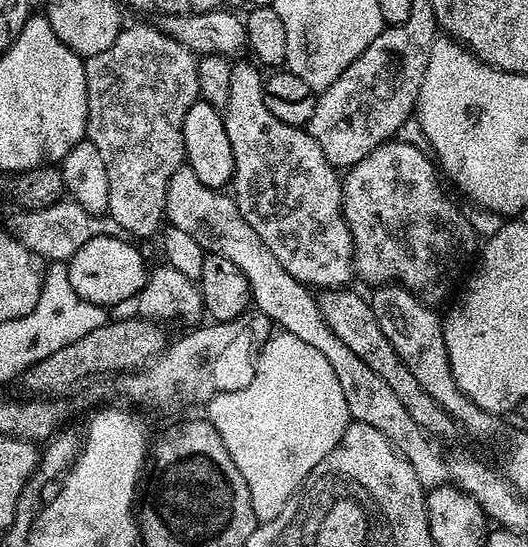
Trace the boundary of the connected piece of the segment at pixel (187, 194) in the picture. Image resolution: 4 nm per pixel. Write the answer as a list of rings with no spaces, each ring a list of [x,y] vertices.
[[[181,166],[172,175],[164,214],[171,227],[190,234],[190,238],[194,238],[194,242],[198,242],[198,246],[202,246],[205,253],[213,252],[222,258],[230,258],[230,262],[234,262],[234,266],[238,266],[238,270],[246,274],[246,282],[250,286],[255,311],[265,315],[277,329],[294,334],[294,338],[302,338],[306,346],[314,346],[314,350],[318,350],[322,358],[330,362],[331,368],[334,369],[334,378],[338,378],[338,386],[342,386],[342,398],[346,398],[349,417],[355,423],[374,426],[378,434],[385,436],[396,447],[397,452],[406,458],[406,462],[414,466],[414,474],[418,474],[421,484],[439,486],[445,483],[446,460],[436,453],[436,448],[432,445],[435,443],[428,433],[422,430],[422,426],[418,426],[418,422],[414,422],[414,418],[410,418],[406,406],[398,402],[398,394],[394,394],[394,390],[390,390],[390,386],[386,386],[386,382],[382,382],[382,378],[378,378],[378,374],[374,374],[374,370],[370,370],[370,366],[366,366],[366,362],[362,362],[362,358],[358,358],[358,354],[354,354],[354,350],[350,350],[350,346],[346,346],[346,342],[342,342],[342,338],[338,338],[338,334],[334,334],[330,326],[326,326],[326,318],[322,314],[317,297],[313,295],[307,284],[298,282],[293,276],[286,274],[282,262],[278,262],[278,258],[270,254],[270,246],[266,246],[266,242],[262,242],[262,238],[258,238],[258,234],[250,230],[250,222],[242,218],[235,200],[227,191],[202,186],[202,182],[198,182],[198,174],[194,174],[192,168]]]

